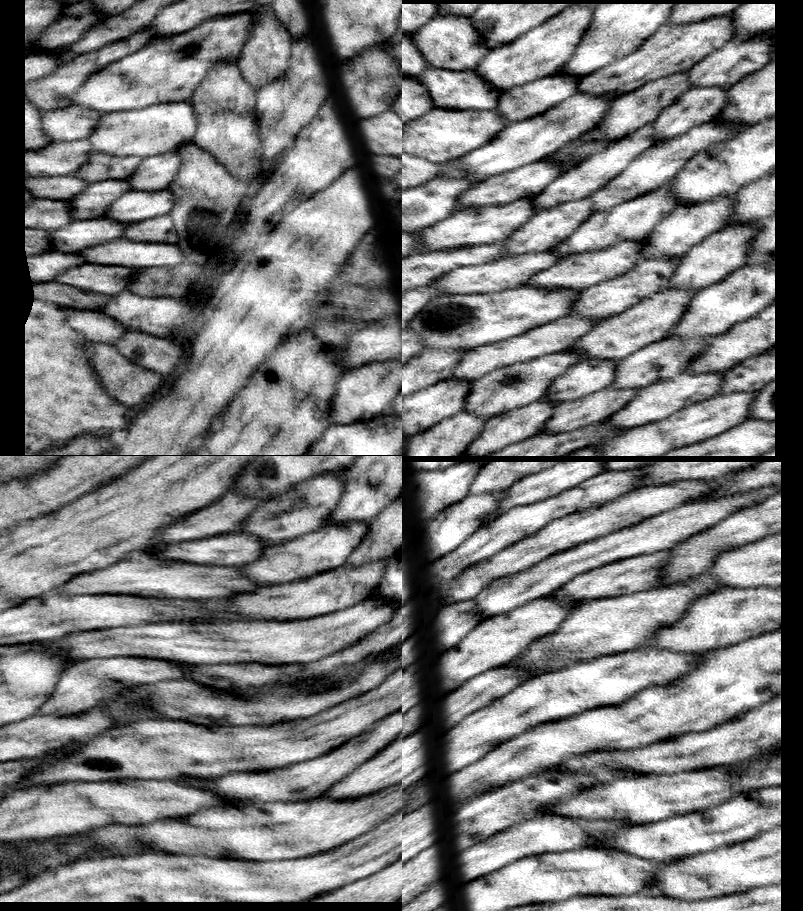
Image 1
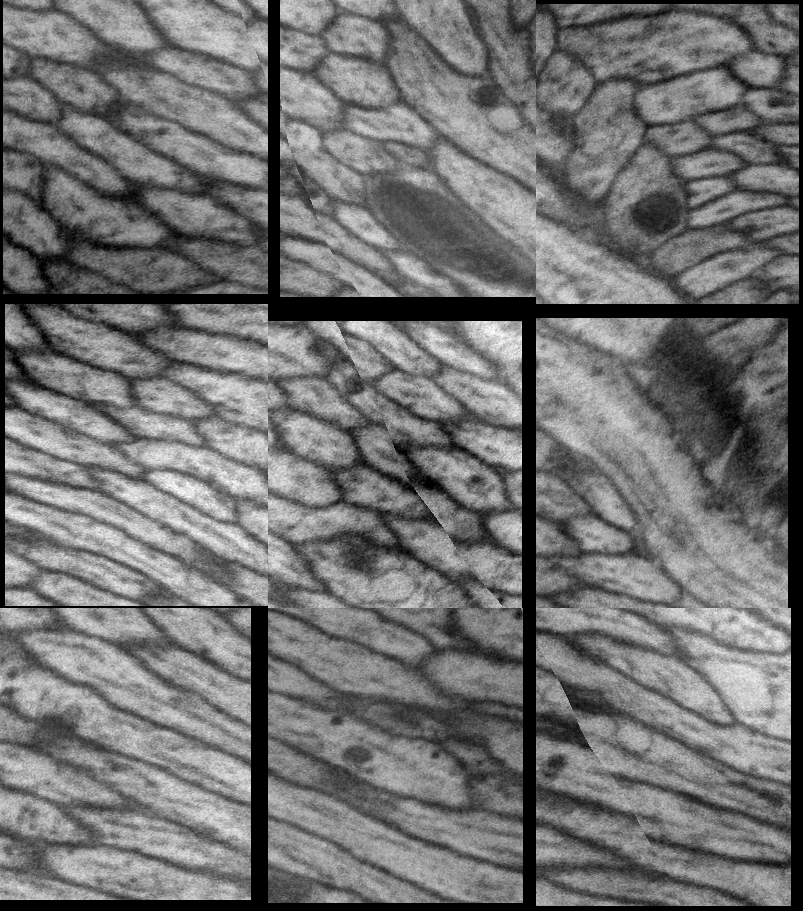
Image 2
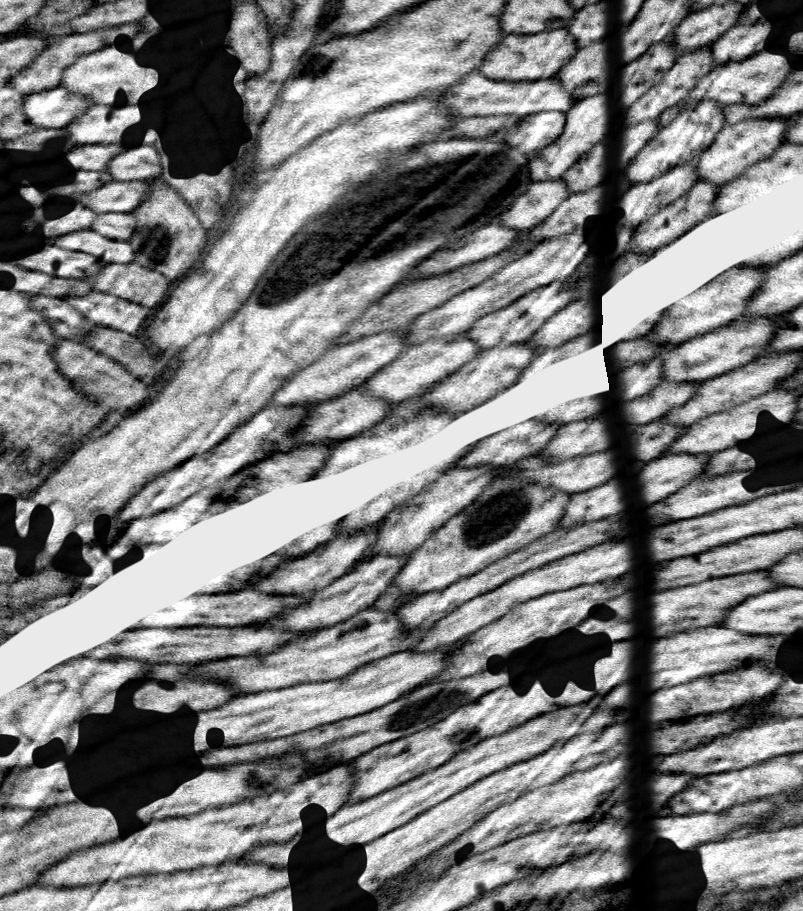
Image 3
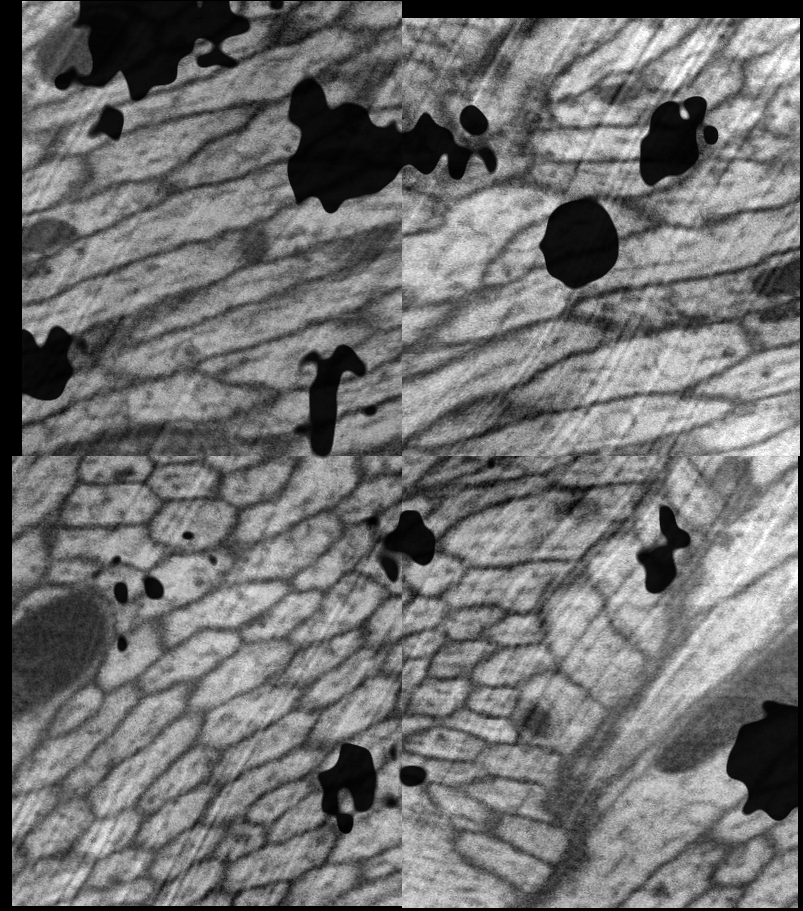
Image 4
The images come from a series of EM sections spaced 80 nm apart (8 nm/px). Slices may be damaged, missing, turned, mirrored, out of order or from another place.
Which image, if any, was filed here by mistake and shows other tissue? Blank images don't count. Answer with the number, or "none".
none

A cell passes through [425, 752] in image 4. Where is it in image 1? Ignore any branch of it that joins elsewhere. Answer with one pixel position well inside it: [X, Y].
[104, 280]

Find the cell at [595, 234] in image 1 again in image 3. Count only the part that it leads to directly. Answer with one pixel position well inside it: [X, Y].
[690, 134]

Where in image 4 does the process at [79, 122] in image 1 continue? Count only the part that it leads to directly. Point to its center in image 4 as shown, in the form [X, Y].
[430, 574]

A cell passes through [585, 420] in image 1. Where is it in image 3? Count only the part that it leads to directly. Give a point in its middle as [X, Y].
[663, 397]

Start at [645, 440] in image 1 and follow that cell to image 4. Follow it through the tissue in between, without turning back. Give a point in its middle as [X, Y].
[387, 827]

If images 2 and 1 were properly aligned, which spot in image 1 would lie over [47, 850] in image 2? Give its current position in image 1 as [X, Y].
[677, 865]

